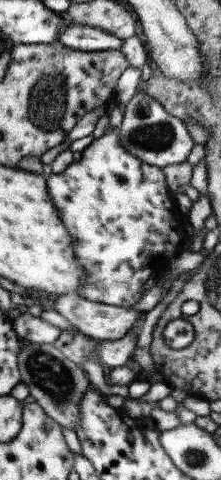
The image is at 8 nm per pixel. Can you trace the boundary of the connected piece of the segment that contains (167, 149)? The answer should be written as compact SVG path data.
M137 92L125 105L120 125L117 127L119 144L146 164L157 167L175 165L186 161L189 151L194 147L193 139L189 136L185 124L180 119L168 115L157 101Z

